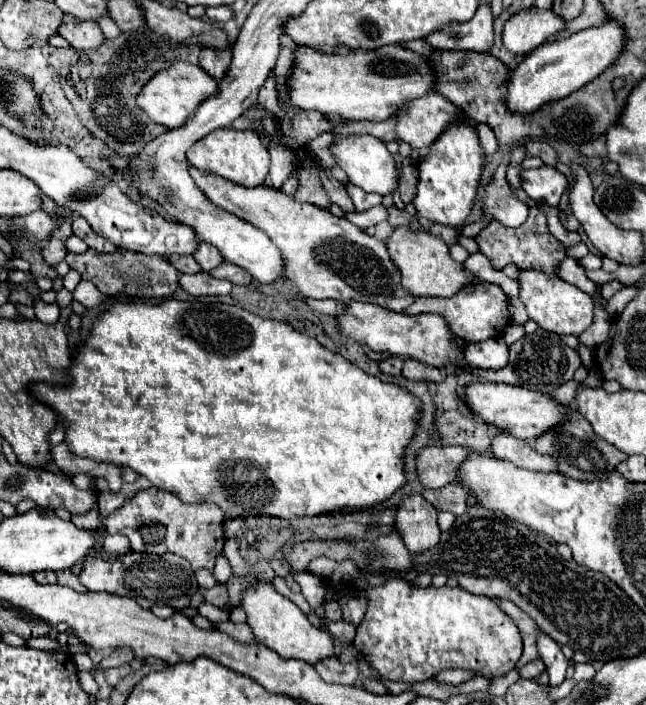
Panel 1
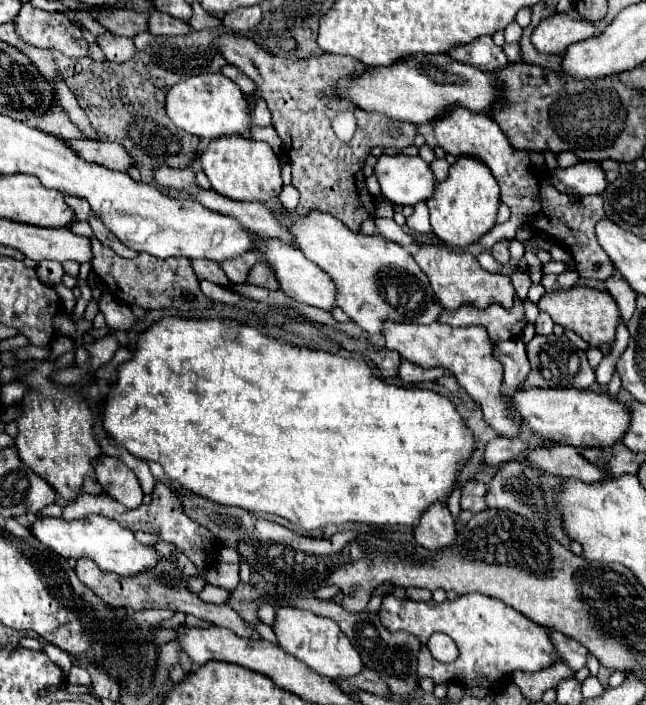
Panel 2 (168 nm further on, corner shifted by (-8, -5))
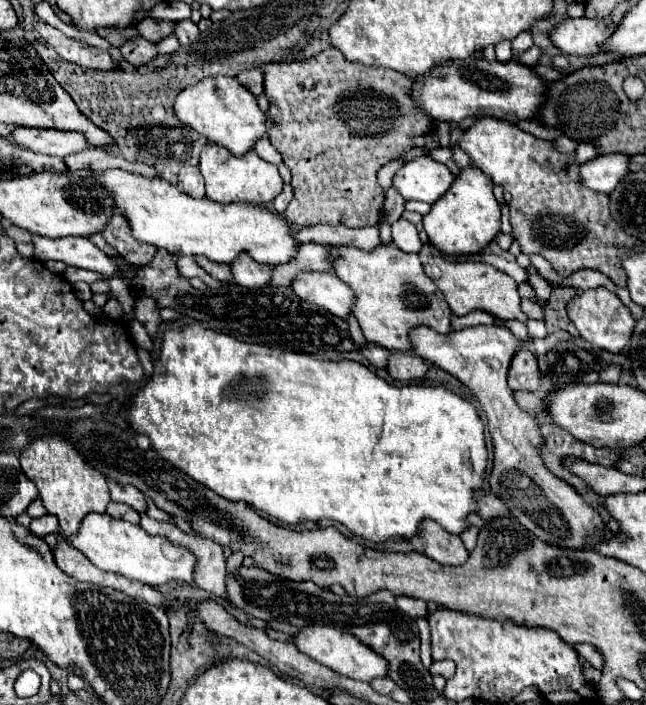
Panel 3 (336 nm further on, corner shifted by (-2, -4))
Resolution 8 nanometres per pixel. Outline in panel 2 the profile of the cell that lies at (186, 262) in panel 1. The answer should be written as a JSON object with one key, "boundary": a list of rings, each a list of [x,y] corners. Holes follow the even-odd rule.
{"boundary":[[[193,259],[191,263],[193,263],[193,269],[195,269],[195,273],[197,273],[199,279],[213,281],[213,283],[217,283],[217,285],[221,285],[221,287],[229,287],[229,285],[231,285],[229,279],[227,279],[227,275],[225,275],[223,269],[219,267],[219,263],[207,261],[207,259]]]}

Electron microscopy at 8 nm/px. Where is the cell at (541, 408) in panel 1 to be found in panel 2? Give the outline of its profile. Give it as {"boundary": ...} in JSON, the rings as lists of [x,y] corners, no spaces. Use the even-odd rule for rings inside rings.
{"boundary":[[[521,389],[511,399],[513,409],[533,429],[533,433],[561,445],[611,447],[623,439],[629,425],[629,409],[625,403],[609,397],[609,393],[593,389]]]}

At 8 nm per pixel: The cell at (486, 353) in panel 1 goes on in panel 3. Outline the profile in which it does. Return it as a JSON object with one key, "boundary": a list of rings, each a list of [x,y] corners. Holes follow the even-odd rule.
{"boundary":[[[521,346],[509,366],[507,382],[511,390],[537,390],[539,388],[539,368],[537,358],[525,346]]]}

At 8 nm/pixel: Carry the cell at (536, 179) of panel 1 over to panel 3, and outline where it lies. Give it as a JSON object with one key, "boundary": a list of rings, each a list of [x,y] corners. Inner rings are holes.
{"boundary":[[[597,156],[579,166],[579,176],[585,188],[595,192],[613,192],[621,176],[625,176],[629,156]]]}

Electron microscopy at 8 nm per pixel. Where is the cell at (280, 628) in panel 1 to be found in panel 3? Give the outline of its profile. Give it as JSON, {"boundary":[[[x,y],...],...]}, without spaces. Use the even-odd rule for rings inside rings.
{"boundary":[[[305,626],[301,628],[293,638],[293,644],[299,648],[299,652],[307,654],[311,660],[335,670],[337,674],[343,674],[353,680],[363,680],[371,682],[373,678],[387,676],[385,660],[371,652],[371,648],[365,648],[355,636],[349,636],[349,632],[341,632],[339,628],[329,628],[329,626]]]}

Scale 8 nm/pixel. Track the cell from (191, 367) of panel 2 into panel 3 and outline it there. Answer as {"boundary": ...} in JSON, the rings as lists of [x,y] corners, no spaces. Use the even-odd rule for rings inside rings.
{"boundary":[[[185,326],[185,328],[171,328],[171,330],[165,330],[163,334],[163,342],[161,342],[161,352],[157,356],[157,360],[153,360],[153,366],[155,366],[155,374],[137,390],[137,394],[133,396],[133,408],[127,408],[127,410],[121,410],[121,416],[125,422],[131,424],[131,428],[137,432],[137,434],[147,434],[149,440],[151,440],[151,446],[153,450],[165,458],[169,464],[173,464],[175,468],[179,468],[181,472],[189,474],[193,480],[197,480],[199,484],[207,486],[209,490],[213,490],[215,494],[231,500],[231,502],[247,502],[251,508],[259,510],[259,512],[265,512],[273,518],[277,518],[281,524],[285,526],[295,526],[295,524],[301,524],[301,522],[307,522],[307,520],[313,520],[313,522],[319,522],[319,520],[333,520],[333,522],[341,522],[343,526],[347,526],[353,534],[361,536],[361,538],[367,538],[367,540],[373,540],[373,542],[385,542],[393,536],[415,536],[419,532],[419,522],[423,518],[431,518],[435,522],[439,522],[447,532],[453,532],[453,534],[461,534],[467,526],[467,514],[469,512],[475,512],[475,500],[473,500],[473,490],[475,488],[481,488],[483,482],[485,482],[485,466],[487,466],[487,448],[485,448],[485,440],[483,440],[483,424],[475,412],[475,408],[465,402],[463,398],[459,398],[457,394],[449,392],[447,388],[441,388],[441,386],[403,386],[403,388],[397,388],[389,382],[385,382],[383,378],[375,376],[367,366],[359,364],[359,362],[351,362],[351,360],[339,360],[339,362],[333,362],[333,360],[317,360],[309,354],[297,354],[297,352],[285,352],[281,348],[269,348],[269,346],[263,346],[263,344],[247,344],[247,342],[241,342],[237,340],[235,336],[229,336],[229,334],[223,334],[223,332],[215,332],[215,330],[207,330],[207,328],[201,328],[201,326]]]}

